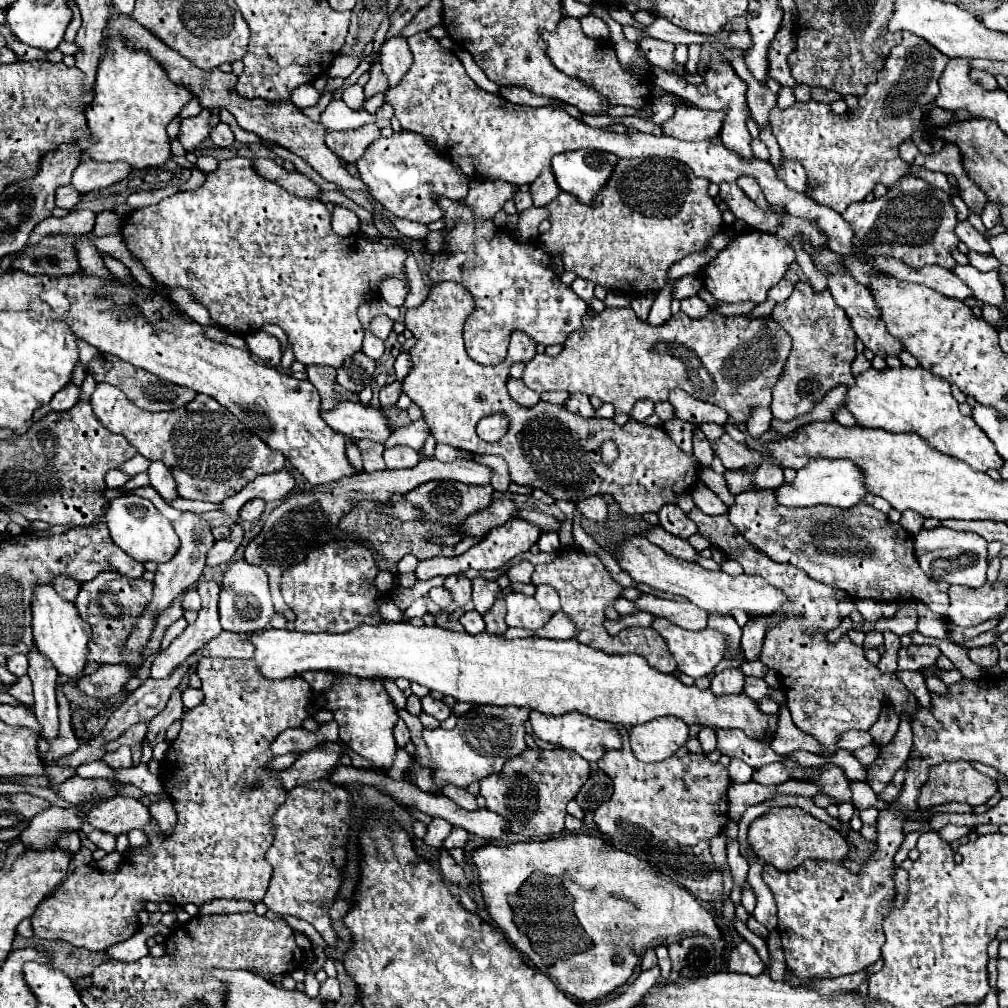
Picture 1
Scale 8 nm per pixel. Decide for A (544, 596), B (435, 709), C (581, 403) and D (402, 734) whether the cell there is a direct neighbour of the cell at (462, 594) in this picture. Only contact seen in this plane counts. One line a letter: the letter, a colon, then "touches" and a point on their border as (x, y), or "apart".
A: apart
B: apart
C: apart
D: apart

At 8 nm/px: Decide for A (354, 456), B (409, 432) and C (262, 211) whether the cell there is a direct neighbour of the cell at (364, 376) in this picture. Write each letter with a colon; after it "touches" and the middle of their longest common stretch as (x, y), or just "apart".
A: apart
B: apart
C: touches (348, 357)

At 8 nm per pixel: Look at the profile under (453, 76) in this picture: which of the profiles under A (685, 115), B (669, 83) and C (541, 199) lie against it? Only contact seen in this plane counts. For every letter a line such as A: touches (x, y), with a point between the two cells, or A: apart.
A: touches (683, 139)
B: touches (735, 152)
C: touches (539, 174)

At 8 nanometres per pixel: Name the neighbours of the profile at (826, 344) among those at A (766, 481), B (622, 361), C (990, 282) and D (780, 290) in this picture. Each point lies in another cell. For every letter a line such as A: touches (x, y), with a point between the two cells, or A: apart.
A: apart
B: touches (787, 356)
C: apart
D: touches (789, 296)

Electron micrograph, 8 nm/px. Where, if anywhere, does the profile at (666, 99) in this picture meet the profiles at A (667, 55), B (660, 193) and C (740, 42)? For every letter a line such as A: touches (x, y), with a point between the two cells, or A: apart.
A: apart
B: apart
C: apart

